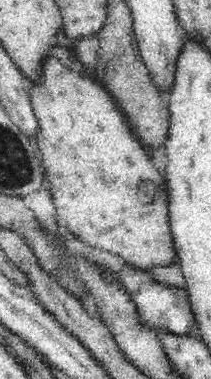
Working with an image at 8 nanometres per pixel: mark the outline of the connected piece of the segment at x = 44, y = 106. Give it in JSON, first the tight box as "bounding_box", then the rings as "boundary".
{"bounding_box":[30,57,176,272],"boundary":[[[44,57],[42,61],[42,79],[31,82],[30,85],[30,101],[36,119],[38,120],[38,135],[36,139],[40,139],[36,145],[40,147],[40,160],[44,166],[45,179],[48,180],[51,197],[57,211],[57,217],[60,222],[68,226],[68,229],[76,237],[84,243],[89,243],[94,247],[103,249],[105,252],[116,254],[125,263],[142,269],[145,272],[148,269],[156,269],[156,267],[170,267],[172,263],[176,263],[175,243],[173,241],[173,233],[171,232],[169,217],[168,217],[168,190],[162,172],[158,172],[154,164],[152,164],[151,156],[143,143],[133,133],[131,127],[126,123],[124,115],[118,110],[114,101],[108,95],[108,91],[95,79],[93,75],[82,76],[79,72],[68,69],[57,57]]]}

